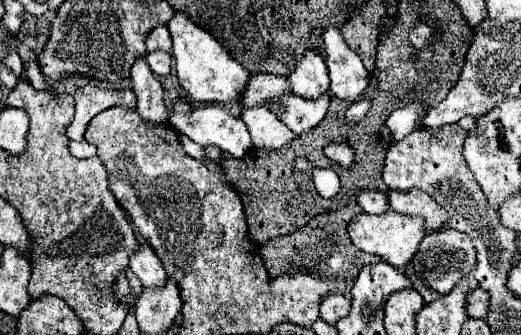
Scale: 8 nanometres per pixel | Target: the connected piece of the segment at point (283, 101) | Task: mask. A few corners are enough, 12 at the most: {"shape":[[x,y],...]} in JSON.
{"shape":[[330,93],[318,99],[282,95],[268,109],[296,135],[326,115]]}

